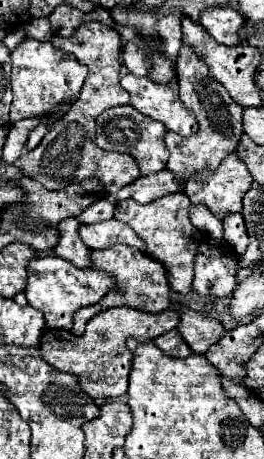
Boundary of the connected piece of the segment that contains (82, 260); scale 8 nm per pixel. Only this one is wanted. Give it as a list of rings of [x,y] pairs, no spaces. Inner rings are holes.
[[[75,217],[61,221],[59,241],[57,241],[57,247],[53,247],[53,255],[69,261],[75,267],[89,267],[89,263],[91,263],[89,247],[83,245],[83,241],[79,237],[79,227],[81,227],[81,223],[77,223]]]

